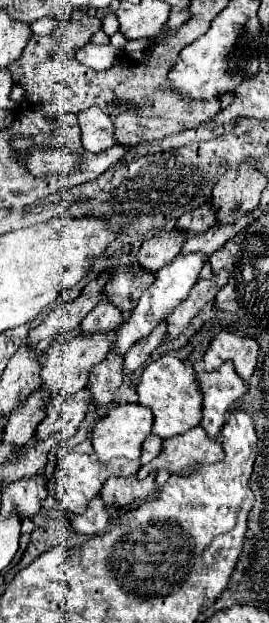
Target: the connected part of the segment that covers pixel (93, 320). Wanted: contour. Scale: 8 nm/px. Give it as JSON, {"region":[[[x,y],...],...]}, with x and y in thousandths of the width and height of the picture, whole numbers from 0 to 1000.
{"region":[[[383,477],[368,483],[368,490],[323,502],[323,509],[301,515],[301,531],[309,535],[375,535],[398,528],[435,525],[457,515],[457,502],[413,490],[413,483],[398,477]]]}

